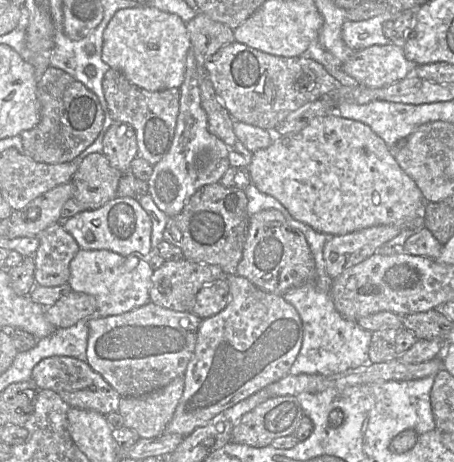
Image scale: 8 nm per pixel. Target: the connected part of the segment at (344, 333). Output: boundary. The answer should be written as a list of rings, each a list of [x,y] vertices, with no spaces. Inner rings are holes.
[[[252,183],[244,192],[248,199],[247,209],[250,216],[266,209],[280,211],[288,224],[304,235],[315,261],[315,281],[292,288],[283,295],[283,298],[297,310],[303,326],[302,345],[298,356],[290,367],[289,374],[332,375],[349,368],[369,364],[369,346],[372,332],[362,328],[357,322],[342,317],[336,310],[329,293],[333,280],[326,273],[323,258],[323,248],[329,236],[296,220],[277,199],[262,193]]]

